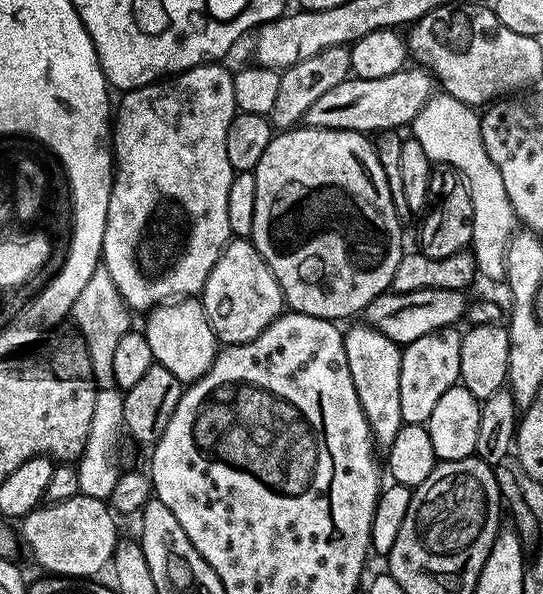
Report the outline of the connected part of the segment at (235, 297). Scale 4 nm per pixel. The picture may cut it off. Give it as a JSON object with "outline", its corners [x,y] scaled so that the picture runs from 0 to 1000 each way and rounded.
{"outline":[[[429,401],[413,416],[401,441],[394,441],[394,455],[387,455],[387,468],[379,468],[372,510],[400,574],[413,582],[451,579],[475,569],[527,519],[505,455],[490,448],[483,428],[475,428],[457,401]]]}

